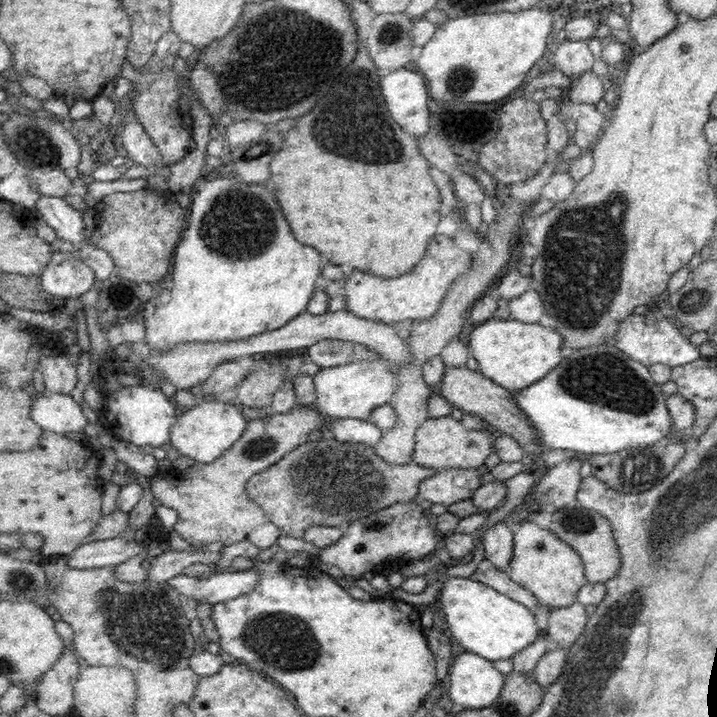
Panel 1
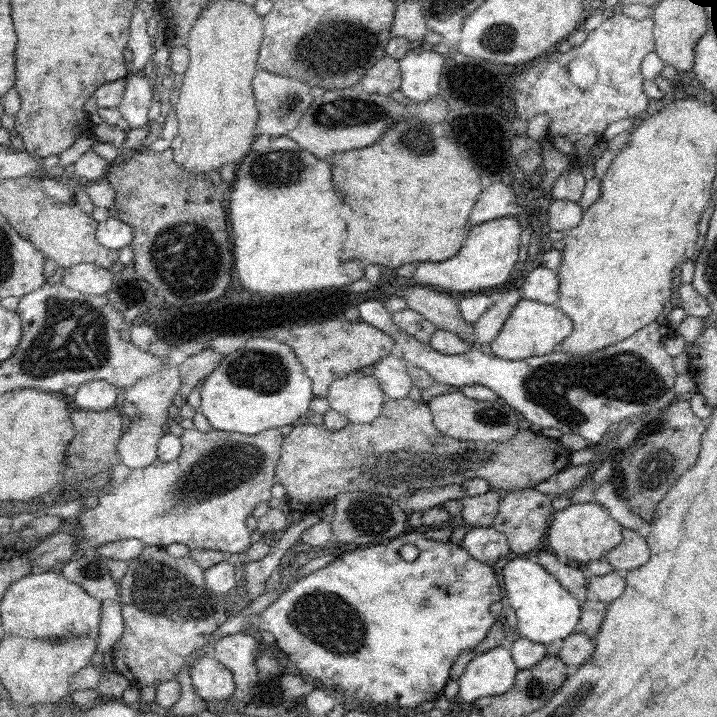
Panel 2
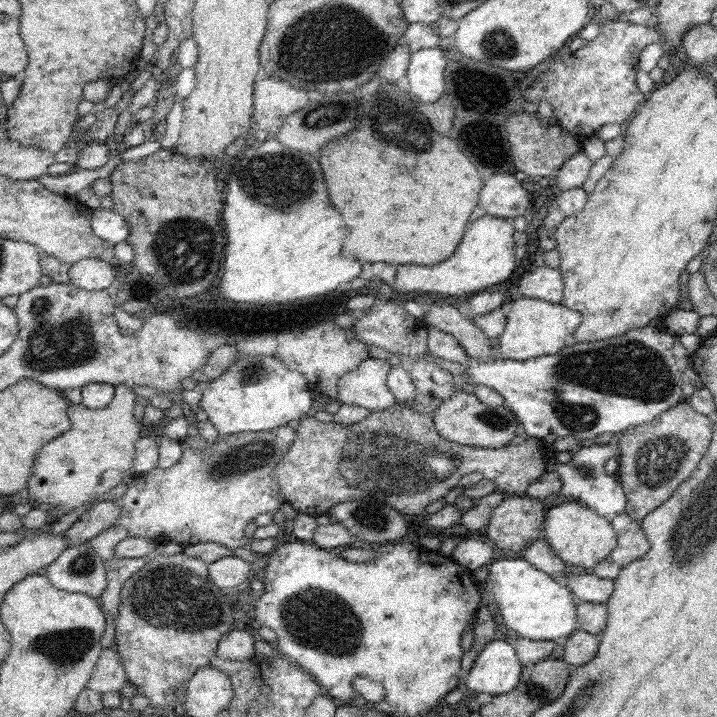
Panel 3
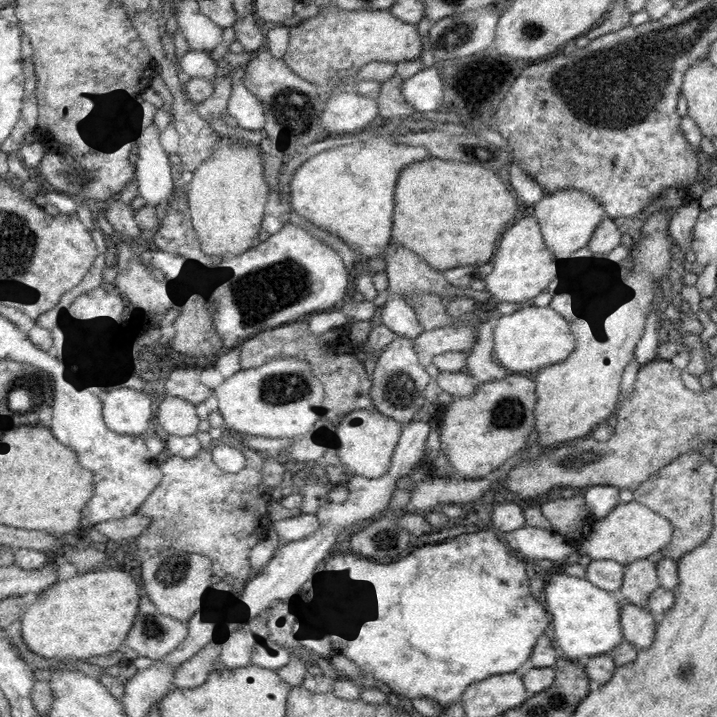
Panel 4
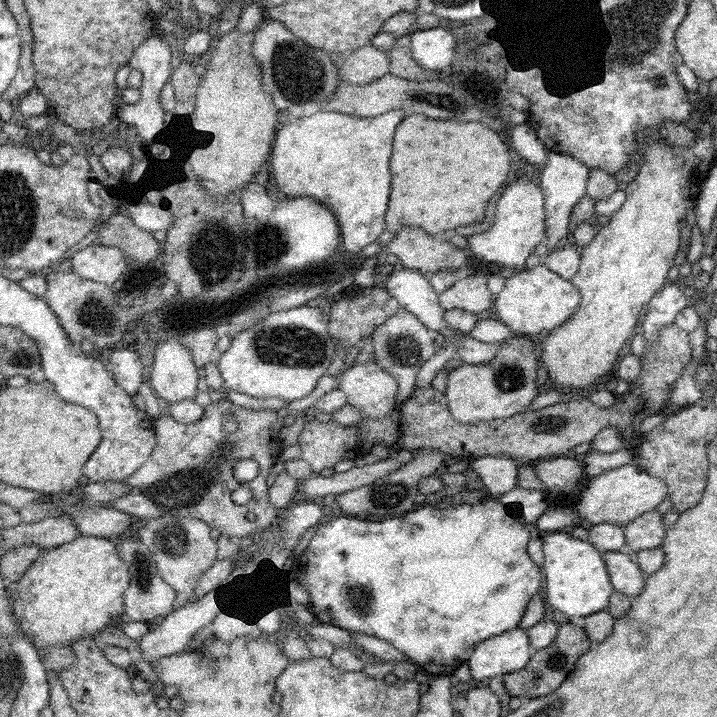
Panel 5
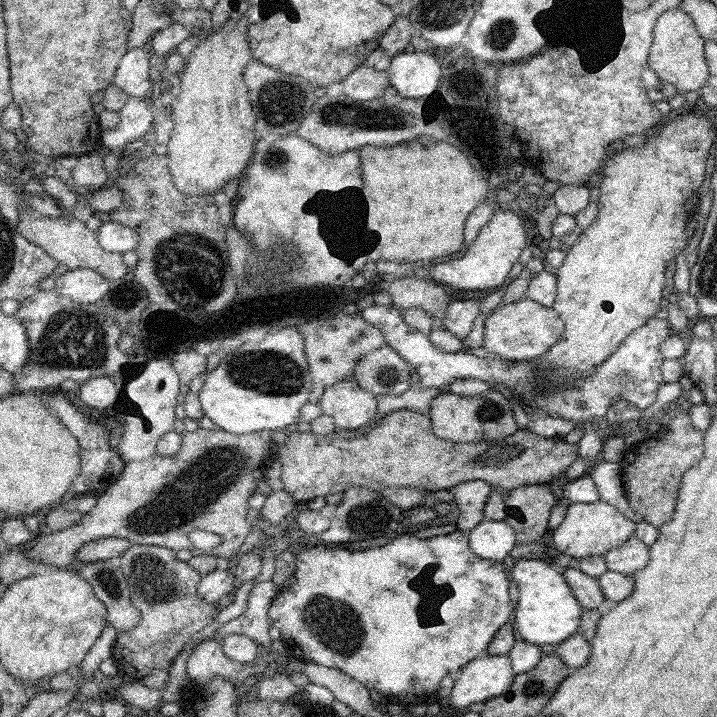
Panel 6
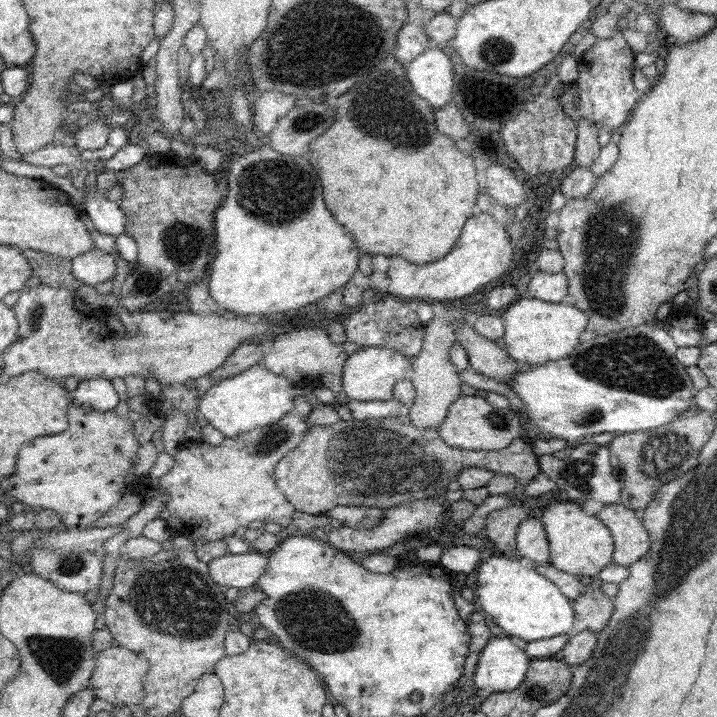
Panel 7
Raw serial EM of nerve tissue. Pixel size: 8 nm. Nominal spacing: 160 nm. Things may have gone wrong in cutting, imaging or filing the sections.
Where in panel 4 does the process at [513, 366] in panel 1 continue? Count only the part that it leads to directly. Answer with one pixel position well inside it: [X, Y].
[535, 338]

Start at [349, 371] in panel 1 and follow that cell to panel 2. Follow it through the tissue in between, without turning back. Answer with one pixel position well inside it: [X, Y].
[360, 398]

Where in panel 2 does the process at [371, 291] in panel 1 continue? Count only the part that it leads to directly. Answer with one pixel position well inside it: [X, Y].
[486, 261]

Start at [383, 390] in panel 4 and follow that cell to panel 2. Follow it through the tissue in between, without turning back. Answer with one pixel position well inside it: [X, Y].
[393, 373]

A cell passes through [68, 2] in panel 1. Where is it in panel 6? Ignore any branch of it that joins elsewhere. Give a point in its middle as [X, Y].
[67, 34]

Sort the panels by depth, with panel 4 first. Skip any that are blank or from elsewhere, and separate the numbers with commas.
4, 5, 6, 2, 3, 7, 1

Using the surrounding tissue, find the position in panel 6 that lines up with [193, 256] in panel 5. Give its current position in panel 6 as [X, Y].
[171, 283]

